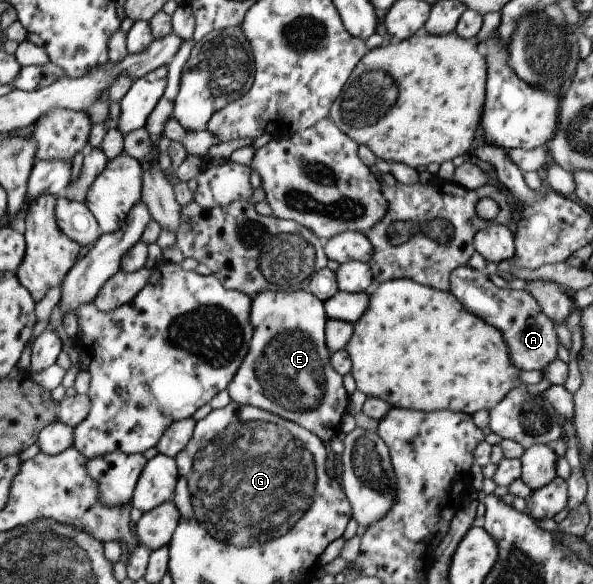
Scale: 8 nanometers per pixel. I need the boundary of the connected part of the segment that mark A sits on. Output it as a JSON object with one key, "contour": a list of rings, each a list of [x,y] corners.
{"contour":[[[462,265],[456,267],[453,271],[450,271],[450,276],[448,277],[448,291],[449,293],[463,306],[463,309],[478,317],[481,321],[487,323],[491,327],[498,330],[498,333],[504,339],[504,345],[506,345],[508,359],[510,363],[520,371],[534,371],[542,370],[544,367],[548,367],[548,363],[552,359],[557,357],[558,349],[558,337],[556,337],[556,332],[552,321],[542,313],[536,299],[527,293],[526,290],[507,290],[498,289],[487,277],[485,270],[476,271],[468,265]]]}

